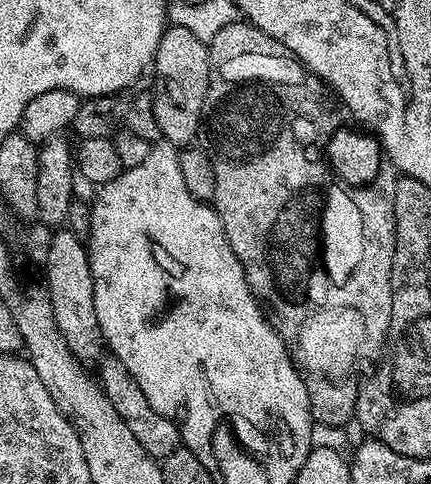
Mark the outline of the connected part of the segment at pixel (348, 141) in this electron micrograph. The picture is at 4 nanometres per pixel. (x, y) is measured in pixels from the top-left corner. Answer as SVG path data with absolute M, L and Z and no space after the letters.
M245 19L228 23L208 42L210 50L210 86L202 108L202 122L198 125L201 148L212 159L212 171L216 171L216 191L212 208L224 227L224 235L246 272L246 281L254 296L268 310L271 325L286 345L294 368L304 379L309 393L310 414L322 425L342 425L354 417L358 398L358 363L360 358L377 358L385 344L387 327L391 321L391 271L394 254L394 196L396 195L396 170L387 161L378 138L356 127L350 110L326 86L323 81L293 81L294 73L303 72L304 66L272 35L264 35Z

